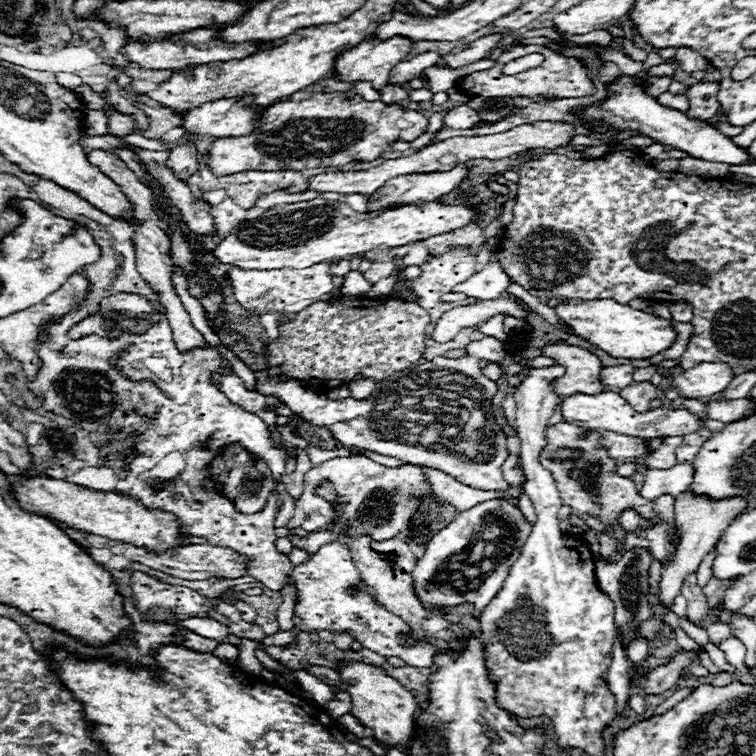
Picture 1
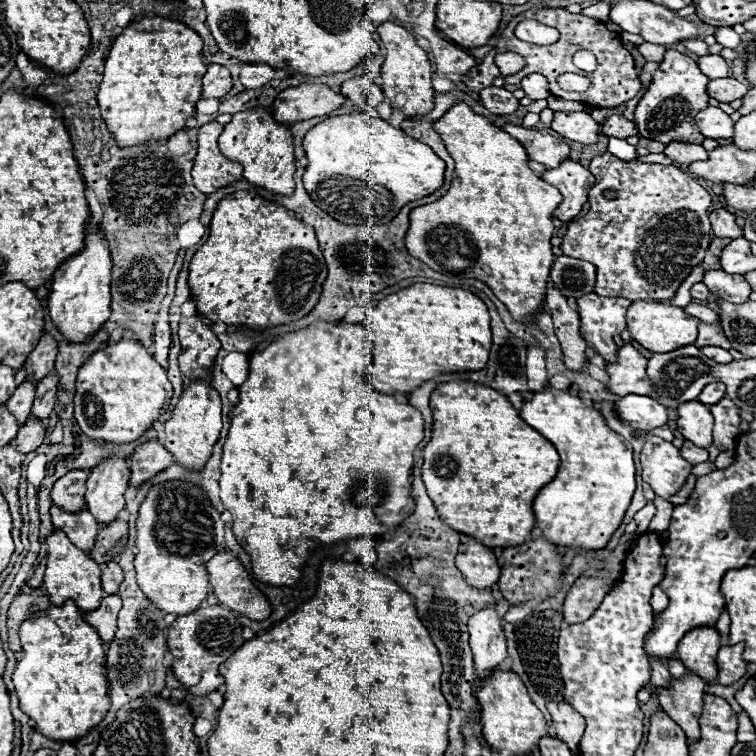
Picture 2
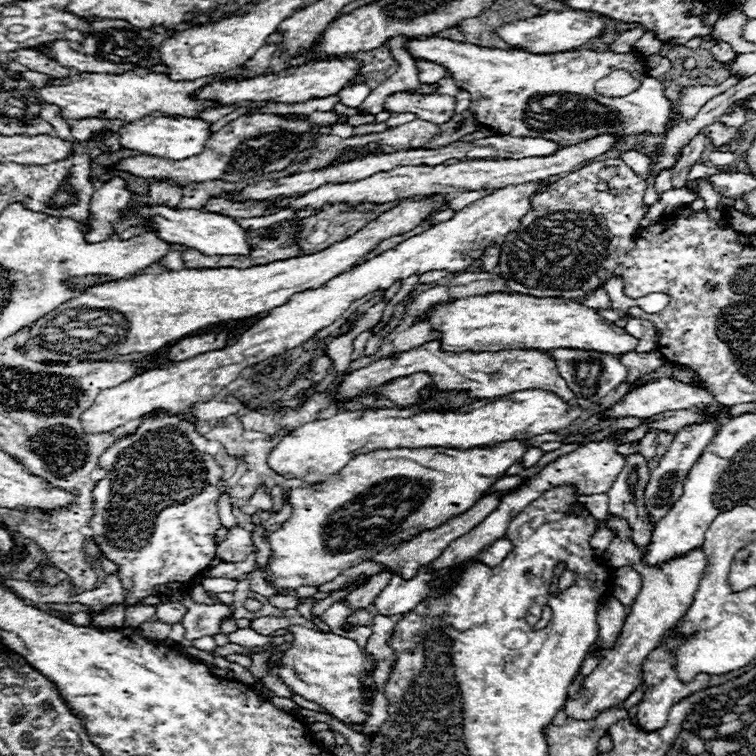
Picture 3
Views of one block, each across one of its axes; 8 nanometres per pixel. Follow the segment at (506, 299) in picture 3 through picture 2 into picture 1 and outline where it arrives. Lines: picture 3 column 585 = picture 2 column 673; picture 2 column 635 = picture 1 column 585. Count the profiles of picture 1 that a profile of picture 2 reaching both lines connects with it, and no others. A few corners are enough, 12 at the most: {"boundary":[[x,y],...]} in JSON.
{"boundary":[[614,300],[560,304],[576,332],[614,358],[652,358],[672,320]]}

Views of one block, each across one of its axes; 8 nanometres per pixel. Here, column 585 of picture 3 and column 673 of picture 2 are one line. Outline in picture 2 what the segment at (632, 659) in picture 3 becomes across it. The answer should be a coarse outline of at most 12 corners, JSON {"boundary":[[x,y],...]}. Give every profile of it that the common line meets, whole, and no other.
{"boundary":[[686,674],[658,690],[662,710],[700,738],[706,682]]}

